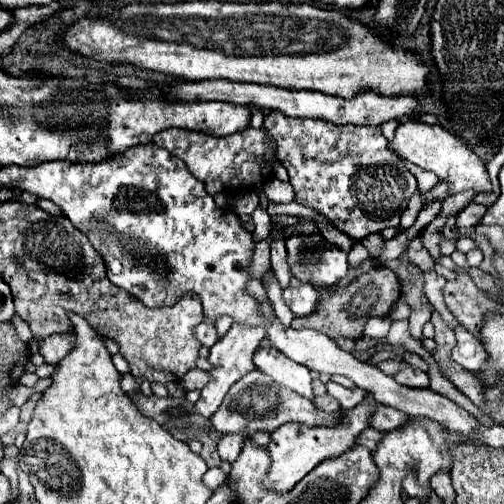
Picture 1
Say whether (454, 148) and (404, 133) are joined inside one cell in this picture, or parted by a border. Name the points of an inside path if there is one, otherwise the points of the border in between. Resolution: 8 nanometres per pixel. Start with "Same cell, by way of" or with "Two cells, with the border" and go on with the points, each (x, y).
Same cell, by way of (429, 137)

